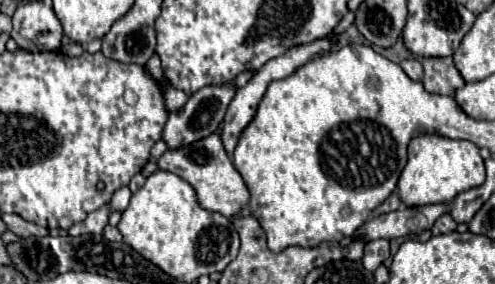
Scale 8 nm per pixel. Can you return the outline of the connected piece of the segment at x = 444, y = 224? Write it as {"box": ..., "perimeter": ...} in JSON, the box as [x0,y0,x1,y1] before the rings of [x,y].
{"box":[432,213,456,235],"perimeter":[[[444,213],[436,223],[434,223],[434,227],[432,227],[432,235],[444,235],[444,233],[452,233],[456,229],[456,223],[454,223],[454,219],[448,215],[448,213]]]}

